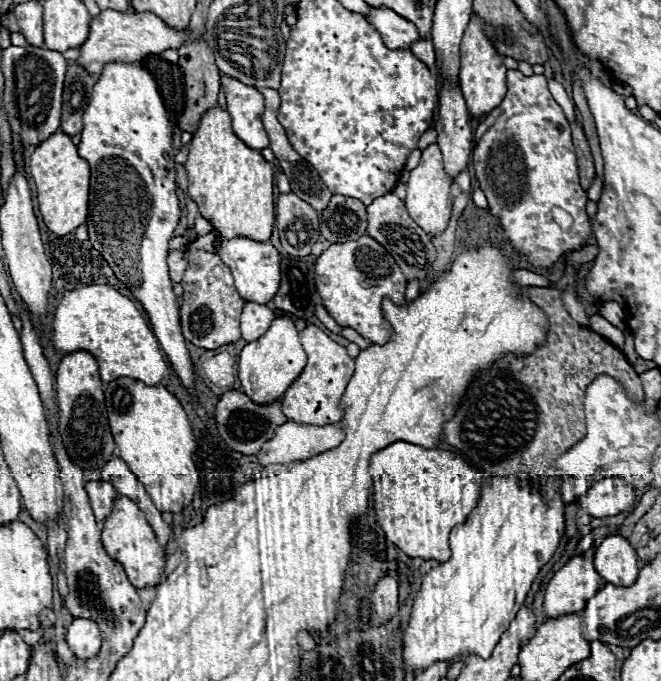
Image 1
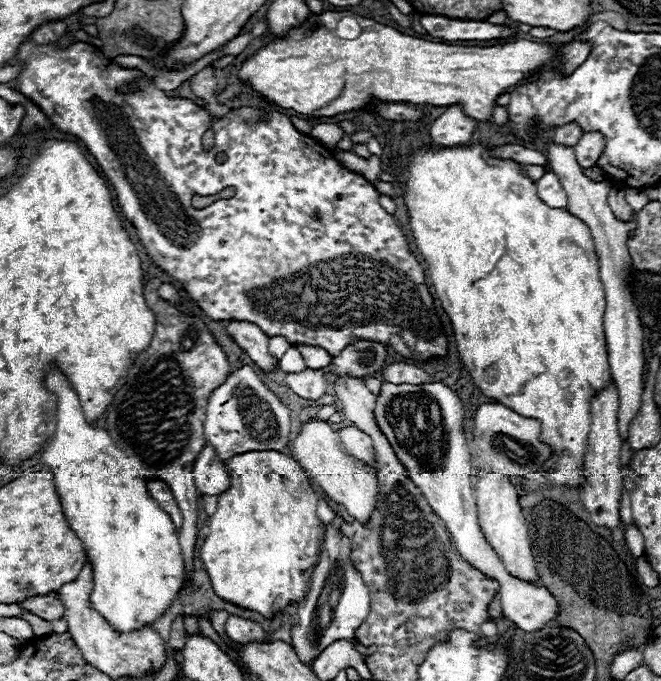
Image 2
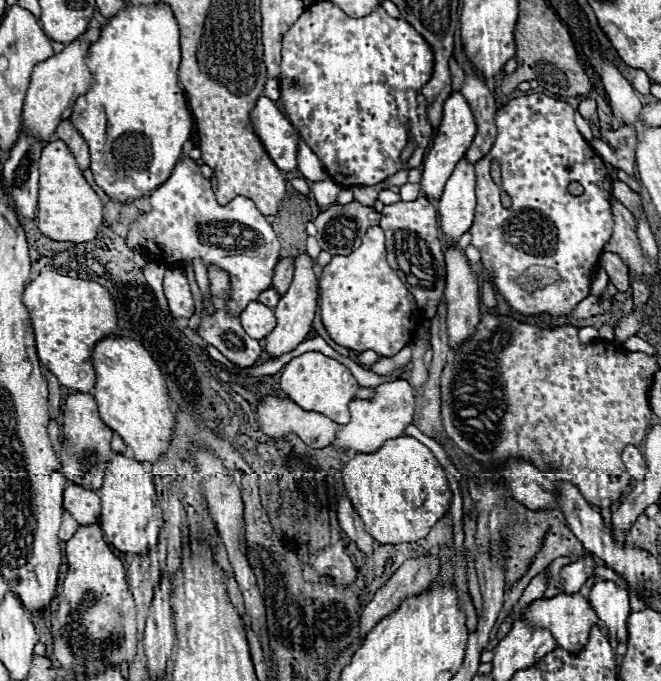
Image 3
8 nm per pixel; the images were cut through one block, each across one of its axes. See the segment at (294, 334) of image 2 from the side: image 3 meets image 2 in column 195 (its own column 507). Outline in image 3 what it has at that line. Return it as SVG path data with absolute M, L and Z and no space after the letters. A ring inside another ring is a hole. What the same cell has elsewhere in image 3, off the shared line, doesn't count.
M544 94L518 96L496 112L498 138L492 150L474 164L478 180L478 206L474 224L470 228L472 244L480 250L482 264L490 272L498 292L520 314L570 314L586 296L590 296L592 274L598 264L598 256L612 232L612 180L602 158L578 132L574 114L576 110L570 104L558 102ZM492 162L500 164L500 184L490 176ZM570 182L580 182L584 186L584 194L572 196L568 192ZM502 192L512 198L510 208L502 206Z

